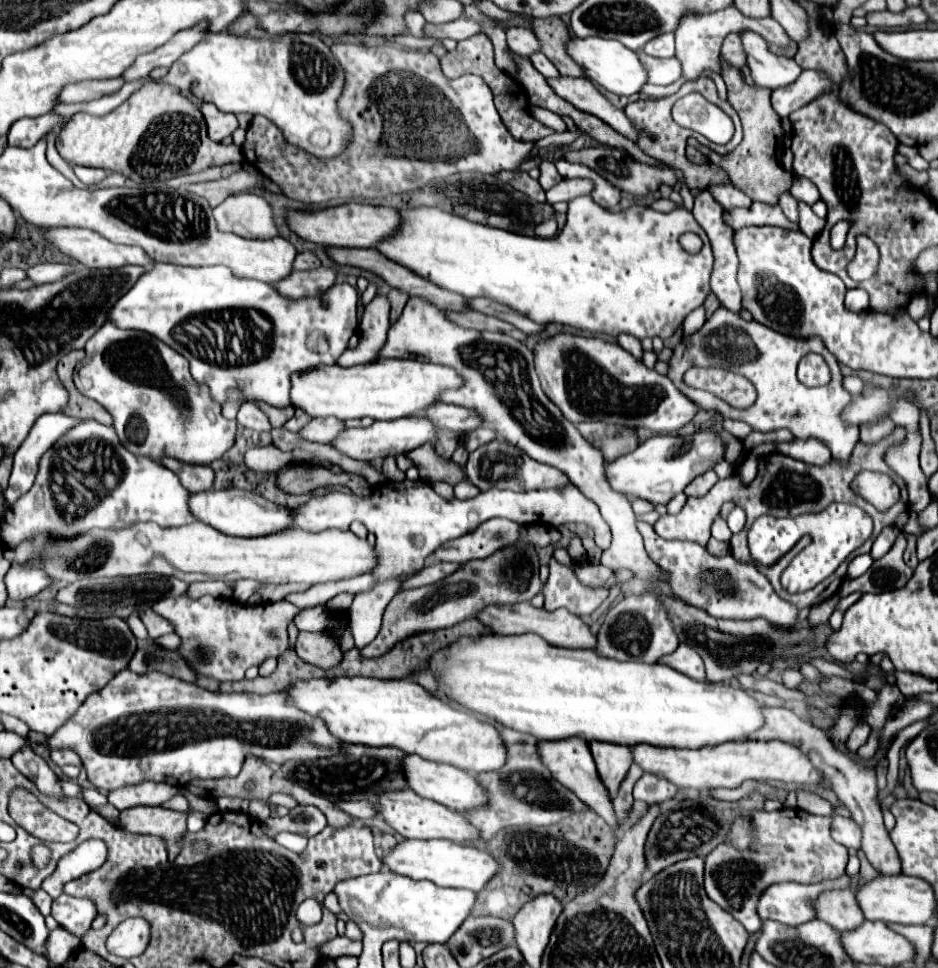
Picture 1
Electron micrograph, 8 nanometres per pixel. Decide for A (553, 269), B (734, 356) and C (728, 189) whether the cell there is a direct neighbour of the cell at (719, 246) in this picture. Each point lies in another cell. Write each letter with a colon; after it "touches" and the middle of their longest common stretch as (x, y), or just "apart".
A: touches (713, 261)
B: touches (730, 310)
C: touches (715, 199)

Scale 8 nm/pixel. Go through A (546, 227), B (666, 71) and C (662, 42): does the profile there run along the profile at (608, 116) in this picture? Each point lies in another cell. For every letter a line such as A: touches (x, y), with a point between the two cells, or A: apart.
A: apart
B: apart
C: apart

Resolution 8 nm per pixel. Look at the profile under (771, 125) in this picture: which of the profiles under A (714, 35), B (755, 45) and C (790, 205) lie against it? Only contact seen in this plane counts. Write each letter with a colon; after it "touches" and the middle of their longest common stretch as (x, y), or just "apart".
A: touches (719, 64)
B: touches (764, 87)
C: touches (781, 195)

